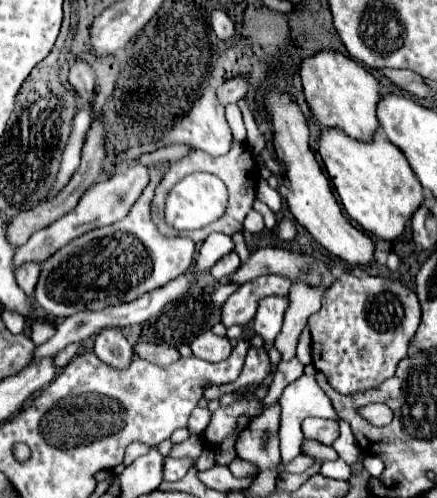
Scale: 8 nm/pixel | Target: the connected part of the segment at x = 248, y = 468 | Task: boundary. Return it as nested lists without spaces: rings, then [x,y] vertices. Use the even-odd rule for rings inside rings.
[[[236,457],[230,463],[229,469],[236,478],[245,478],[261,472],[256,464],[242,460],[239,457]]]

